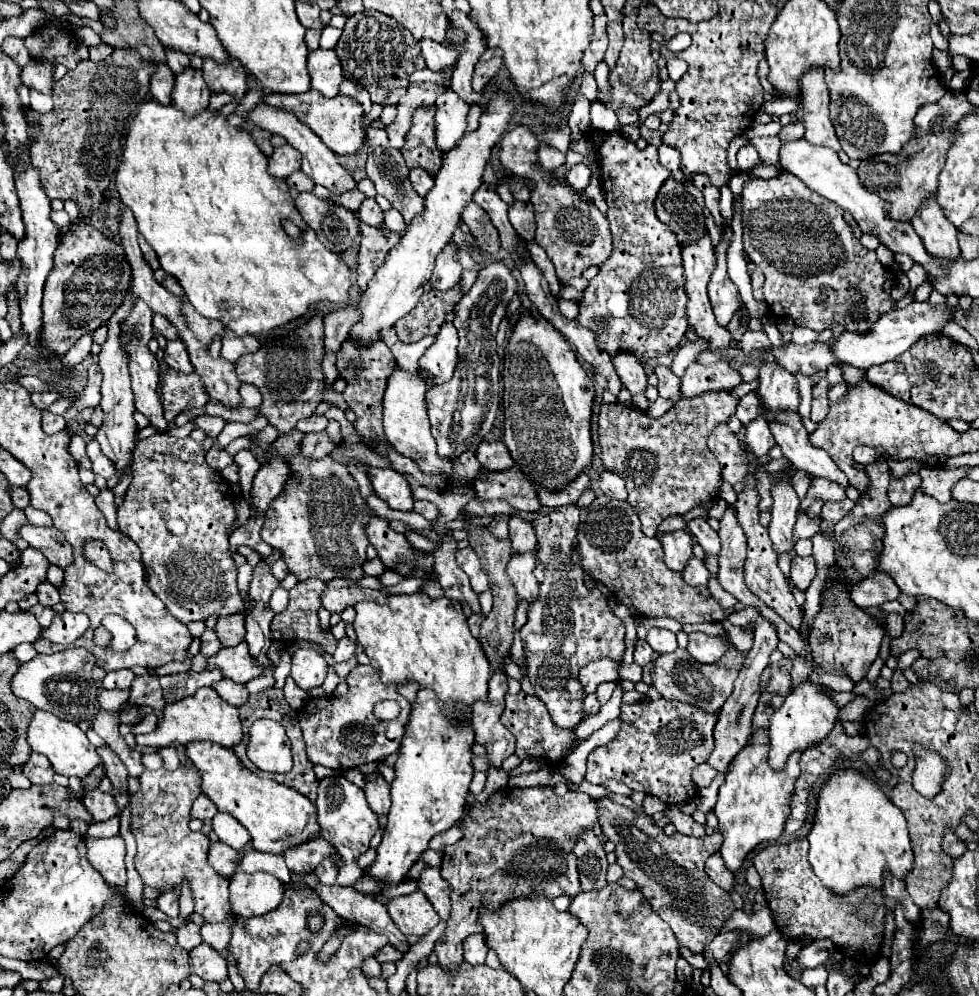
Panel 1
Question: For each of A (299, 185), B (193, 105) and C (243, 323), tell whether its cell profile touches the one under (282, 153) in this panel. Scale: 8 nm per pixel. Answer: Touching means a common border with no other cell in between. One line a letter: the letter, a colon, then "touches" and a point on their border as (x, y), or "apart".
A: touches (292, 173)
B: apart
C: touches (271, 174)

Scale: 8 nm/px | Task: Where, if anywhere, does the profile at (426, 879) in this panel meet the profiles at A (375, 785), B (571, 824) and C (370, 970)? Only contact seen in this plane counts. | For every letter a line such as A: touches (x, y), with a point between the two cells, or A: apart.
A: apart
B: touches (450, 892)
C: apart

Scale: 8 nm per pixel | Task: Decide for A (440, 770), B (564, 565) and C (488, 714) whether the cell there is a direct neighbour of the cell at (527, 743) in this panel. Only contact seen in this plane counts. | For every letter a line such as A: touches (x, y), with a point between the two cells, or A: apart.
A: apart
B: touches (550, 714)
C: touches (506, 727)

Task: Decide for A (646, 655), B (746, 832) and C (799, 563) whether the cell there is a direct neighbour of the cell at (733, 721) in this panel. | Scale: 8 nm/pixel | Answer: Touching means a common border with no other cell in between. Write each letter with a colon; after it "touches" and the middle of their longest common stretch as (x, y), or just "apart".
A: apart
B: touches (740, 749)
C: apart

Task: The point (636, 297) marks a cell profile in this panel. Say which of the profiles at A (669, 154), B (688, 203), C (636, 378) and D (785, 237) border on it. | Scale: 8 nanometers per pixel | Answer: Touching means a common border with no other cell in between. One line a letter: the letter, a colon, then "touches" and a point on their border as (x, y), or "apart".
A: touches (661, 164)
B: touches (658, 217)
C: touches (628, 353)
D: apart

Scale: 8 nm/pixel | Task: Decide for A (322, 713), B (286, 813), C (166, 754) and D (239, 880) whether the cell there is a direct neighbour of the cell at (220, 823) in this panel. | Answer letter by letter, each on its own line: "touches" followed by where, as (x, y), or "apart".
A: apart
B: touches (238, 822)
C: apart
D: apart

